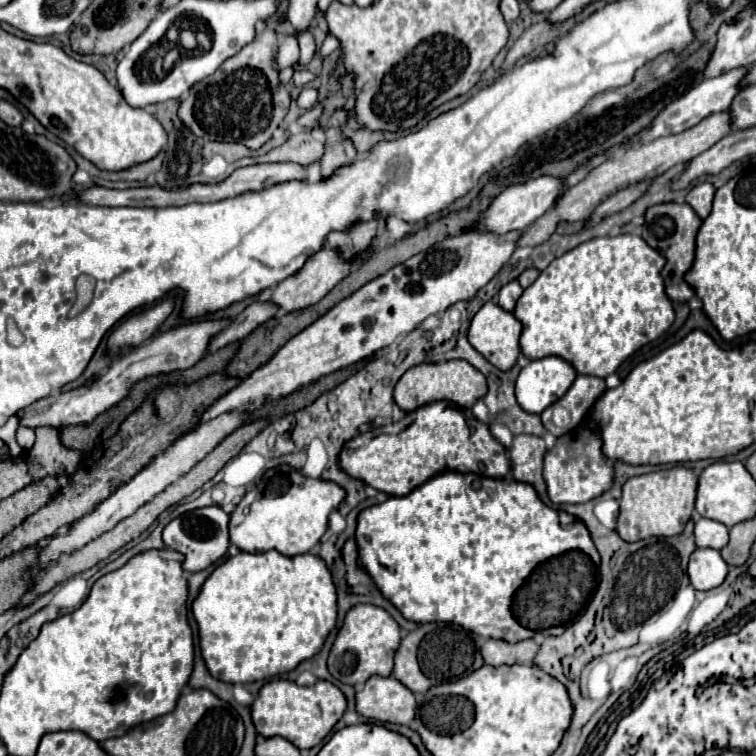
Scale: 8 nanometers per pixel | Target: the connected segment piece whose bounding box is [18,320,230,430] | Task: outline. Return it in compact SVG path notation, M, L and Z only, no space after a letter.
M220 320L220 322L190 322L184 326L178 326L166 334L154 336L148 340L144 346L136 348L130 354L124 354L112 362L108 372L100 376L98 380L90 382L88 386L74 388L70 392L58 392L56 396L42 398L40 402L34 402L32 406L24 408L18 412L20 426L36 430L38 426L50 426L50 428L64 428L64 426L78 426L78 424L90 424L94 422L100 414L122 402L134 384L138 384L144 378L158 376L158 374L168 374L176 370L186 370L194 366L198 360L204 358L208 340L218 334L224 326L228 326L230 320Z

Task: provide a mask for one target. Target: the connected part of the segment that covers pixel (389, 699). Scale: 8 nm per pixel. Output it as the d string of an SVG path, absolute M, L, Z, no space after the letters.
M394 676L370 678L356 694L356 710L376 722L410 724L416 718L416 696Z

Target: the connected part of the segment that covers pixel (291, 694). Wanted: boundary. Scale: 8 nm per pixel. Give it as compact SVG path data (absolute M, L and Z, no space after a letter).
M272 680L262 686L254 704L252 704L252 720L256 732L264 738L282 736L290 740L296 748L308 750L320 744L336 722L342 718L346 710L346 696L332 682L318 680L314 686L298 686L288 680Z

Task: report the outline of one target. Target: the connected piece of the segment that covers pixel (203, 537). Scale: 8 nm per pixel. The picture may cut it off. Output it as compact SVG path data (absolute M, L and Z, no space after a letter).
M220 506L198 508L198 510L192 510L192 512L186 512L174 518L164 528L162 538L168 548L184 554L184 572L194 574L194 572L210 568L214 562L218 562L228 552L228 546L230 546L228 524L230 524L230 516Z

